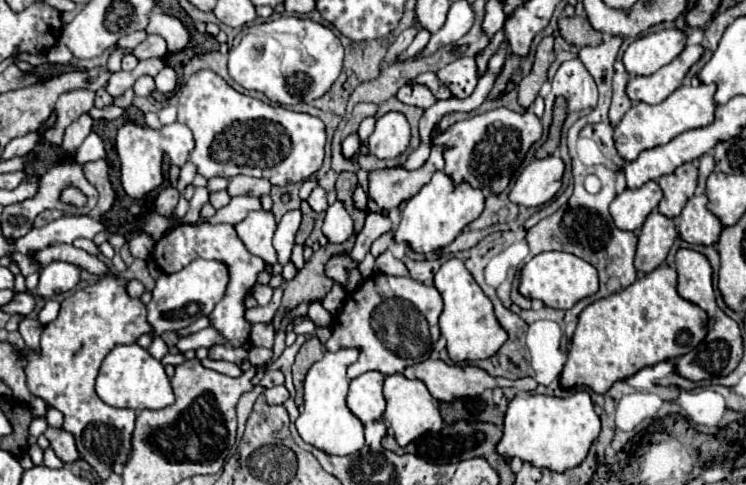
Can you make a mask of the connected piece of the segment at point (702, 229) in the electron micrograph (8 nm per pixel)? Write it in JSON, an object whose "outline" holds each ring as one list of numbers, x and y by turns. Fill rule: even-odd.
{"outline":[[693,196,685,204,685,210,681,212,681,222,679,222,679,236,687,244,705,244,713,246,719,242,723,224,719,218,707,208,707,196]]}

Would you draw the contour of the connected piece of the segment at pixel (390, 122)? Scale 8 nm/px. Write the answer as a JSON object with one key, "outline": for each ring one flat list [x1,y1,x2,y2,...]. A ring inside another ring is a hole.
{"outline":[[387,112,375,124,373,134,369,136,369,152,381,160,393,160,403,154,409,146,411,126,401,112]]}

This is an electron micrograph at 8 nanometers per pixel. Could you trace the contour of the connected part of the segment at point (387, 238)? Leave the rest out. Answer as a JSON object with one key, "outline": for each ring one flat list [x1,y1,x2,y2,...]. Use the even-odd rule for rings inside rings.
{"outline":[[391,232,379,236,379,238,373,242,373,246,370,248,370,253,373,254,373,256,379,256,383,250,387,250,387,246,389,246,391,242,393,242,393,234,391,234]]}

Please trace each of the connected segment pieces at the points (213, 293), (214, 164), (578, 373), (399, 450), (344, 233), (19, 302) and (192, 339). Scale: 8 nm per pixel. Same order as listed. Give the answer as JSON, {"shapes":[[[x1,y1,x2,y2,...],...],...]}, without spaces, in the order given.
{"shapes":[[[193,260,185,270,175,274,161,274,155,284,151,302,147,304,147,320,153,326,153,332,161,336,169,330,181,330,195,322,201,316,209,316,213,306,225,296,225,286,229,284,229,266,217,260]],[[201,70,189,78,189,88,179,92,179,122,187,124,195,136,195,148,189,160,197,166,197,172,205,178,233,178,237,174,267,178,275,186,287,186,291,182,303,182,315,174,323,164,325,154,325,124,311,114,287,110,283,106,271,106,257,98,239,94,219,74]],[[667,264,641,276,629,288,589,304,577,322,567,364,561,372,561,386,587,386,597,394,633,376,645,366,679,358,697,348,707,334,707,314,677,294,677,272]],[[385,436,383,438,383,446,387,448,387,450,391,450,391,452,395,452,395,454,407,454,407,452,413,452,413,446,399,446,397,444,397,440,393,438,393,436]],[[337,200,327,208,325,214,327,216,323,224,323,234,329,238,329,242,345,242,353,234,353,220,343,204]],[[29,292,23,294,15,294,13,302,5,308,9,314,21,314,21,316,29,316,35,310,35,298]],[[209,326,201,332,195,332,195,334,187,336,187,338,181,338,175,344,175,348,179,348,181,352,187,352,187,350,197,350,197,348,211,348,211,346,221,344,221,342,223,342,221,334,217,334,217,330,213,326]]]}

